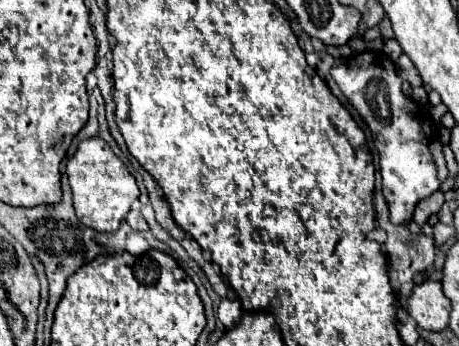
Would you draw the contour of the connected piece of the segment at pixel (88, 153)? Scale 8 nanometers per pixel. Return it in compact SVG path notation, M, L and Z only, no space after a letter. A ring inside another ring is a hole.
M89 138L79 142L77 152L67 162L67 176L73 188L75 214L85 226L99 232L115 232L121 220L131 210L131 204L139 198L135 178L129 174L125 164L113 154L111 146L103 138Z

